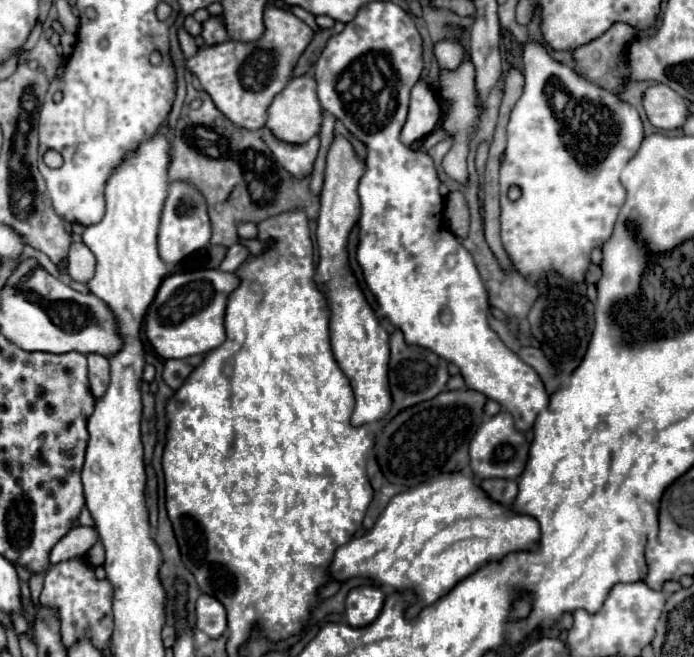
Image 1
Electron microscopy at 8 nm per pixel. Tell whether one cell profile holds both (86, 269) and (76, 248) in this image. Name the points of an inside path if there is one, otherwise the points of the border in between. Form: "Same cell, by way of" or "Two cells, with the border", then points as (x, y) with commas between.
Same cell, by way of (83, 259)

